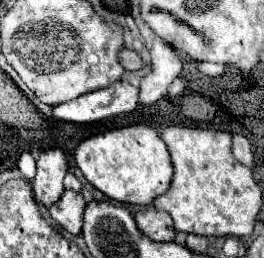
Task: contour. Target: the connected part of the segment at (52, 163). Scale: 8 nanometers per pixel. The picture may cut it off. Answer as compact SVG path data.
M52 148L42 152L42 156L36 160L36 166L38 166L38 172L32 182L34 198L46 208L50 208L60 200L64 192L62 180L68 172L68 162L62 150Z

